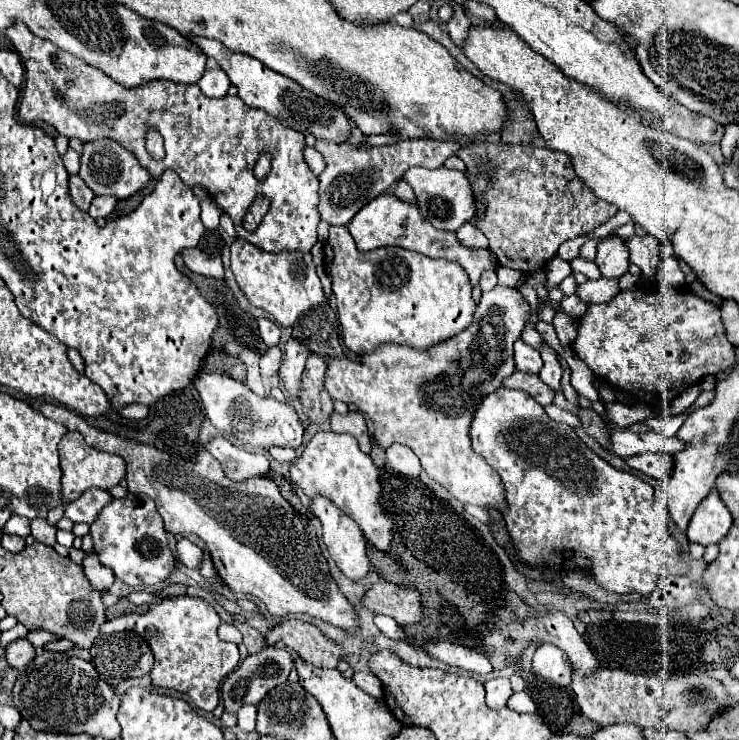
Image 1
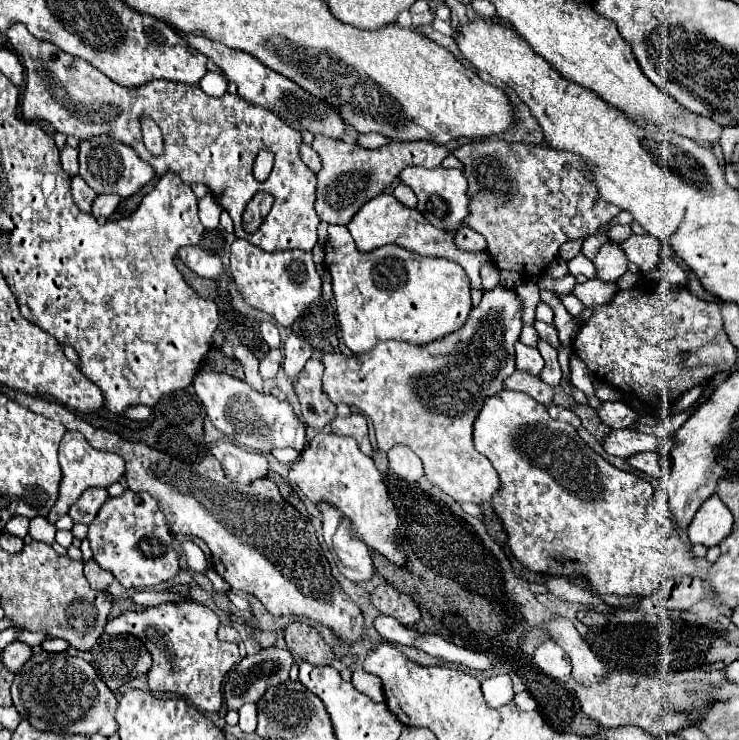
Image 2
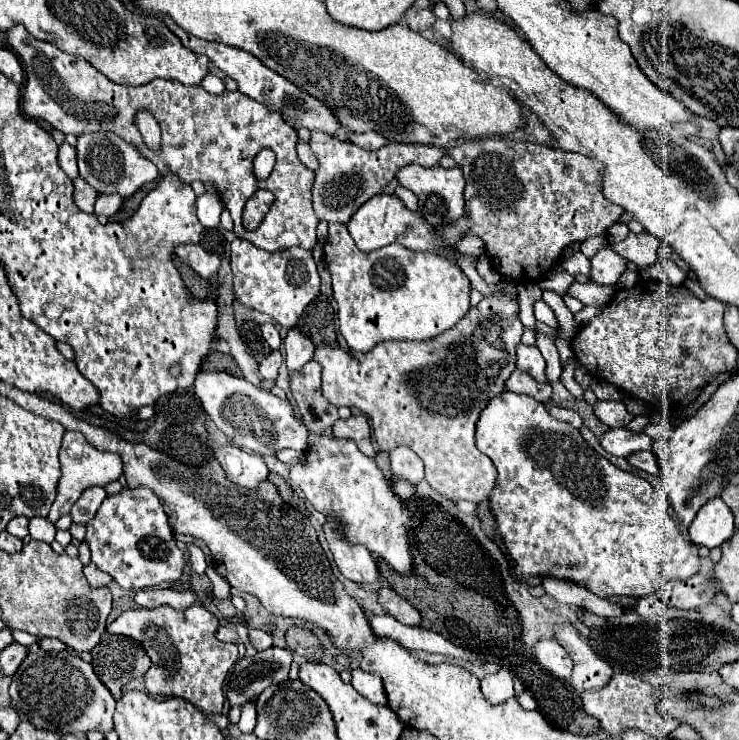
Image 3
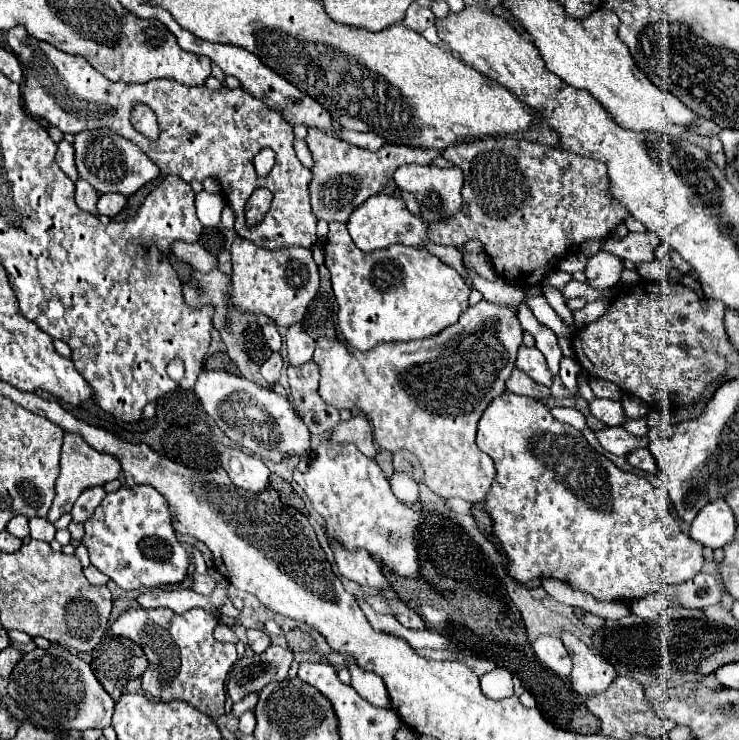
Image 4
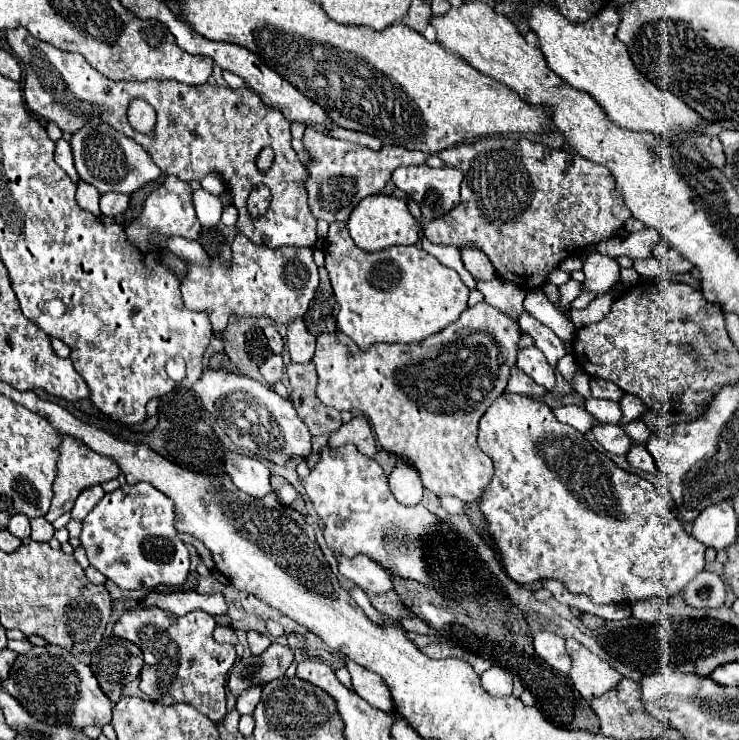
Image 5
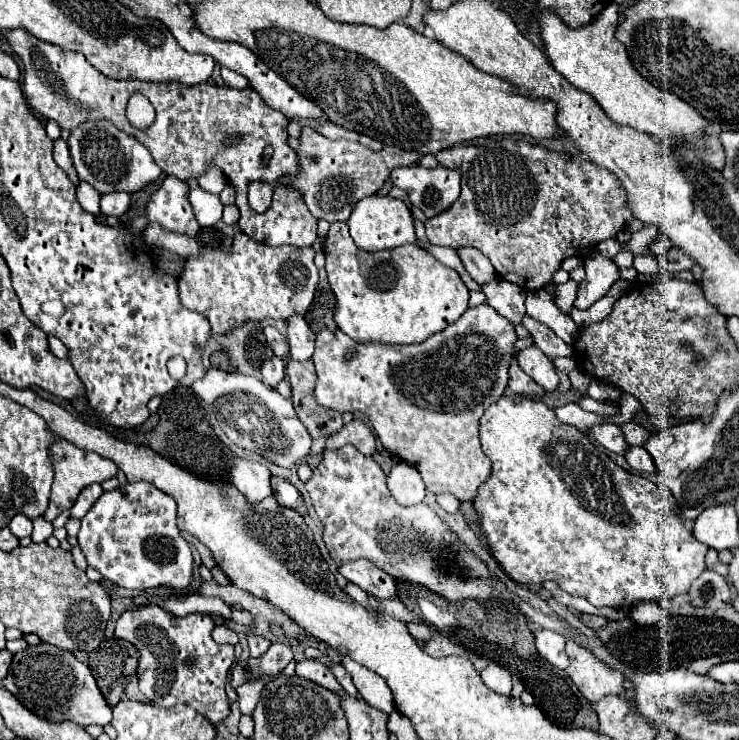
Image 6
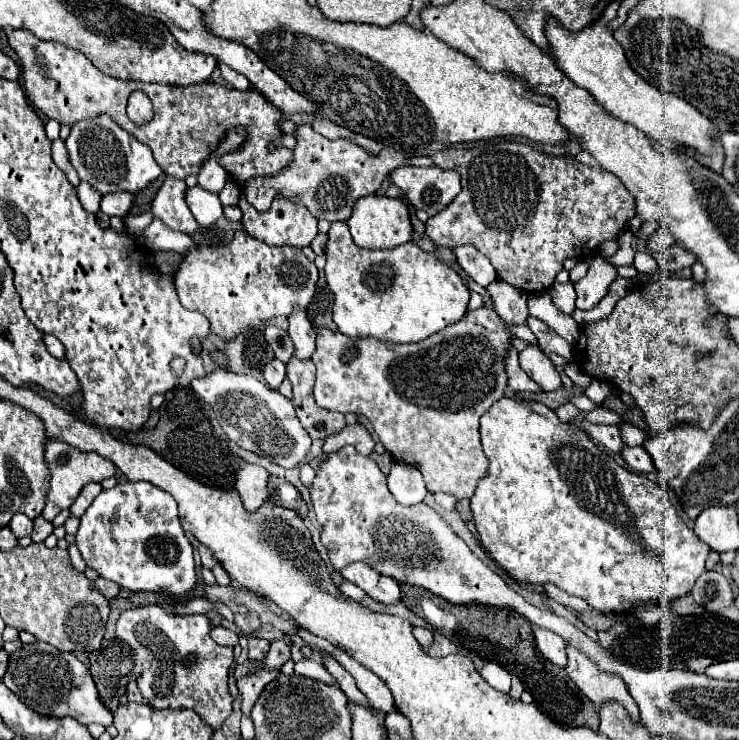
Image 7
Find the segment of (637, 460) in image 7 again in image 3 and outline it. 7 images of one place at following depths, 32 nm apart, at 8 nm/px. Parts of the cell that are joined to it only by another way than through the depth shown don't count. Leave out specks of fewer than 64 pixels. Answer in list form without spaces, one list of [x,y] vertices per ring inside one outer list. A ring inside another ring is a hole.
[[[636,452],[632,456],[628,456],[628,464],[632,468],[638,468],[646,474],[652,474],[652,476],[660,476],[660,464],[656,462],[656,454],[654,452]]]

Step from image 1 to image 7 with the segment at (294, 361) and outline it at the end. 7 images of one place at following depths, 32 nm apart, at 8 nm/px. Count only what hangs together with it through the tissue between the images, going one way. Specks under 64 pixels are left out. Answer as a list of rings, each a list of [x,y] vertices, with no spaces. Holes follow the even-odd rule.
[[[294,310],[290,316],[290,326],[288,326],[288,334],[294,342],[294,358],[300,358],[300,360],[308,360],[314,352],[314,338],[316,338],[316,332],[306,316],[304,310]]]

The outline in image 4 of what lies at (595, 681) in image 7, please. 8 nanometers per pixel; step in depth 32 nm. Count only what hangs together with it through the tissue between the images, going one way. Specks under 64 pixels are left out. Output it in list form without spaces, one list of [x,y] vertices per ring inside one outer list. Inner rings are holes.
[[[564,630],[560,634],[564,648],[568,650],[574,668],[572,668],[572,688],[576,688],[582,696],[598,694],[610,686],[610,682],[616,678],[616,670],[602,658],[596,656],[580,638],[576,638],[570,630]]]

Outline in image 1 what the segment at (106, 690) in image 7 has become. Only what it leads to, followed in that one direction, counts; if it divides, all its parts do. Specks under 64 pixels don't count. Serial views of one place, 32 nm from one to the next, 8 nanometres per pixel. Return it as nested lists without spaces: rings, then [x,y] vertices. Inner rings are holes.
[[[132,630],[98,636],[90,654],[92,666],[110,686],[150,674],[154,666],[154,654],[148,642],[144,642],[140,634],[132,634]]]

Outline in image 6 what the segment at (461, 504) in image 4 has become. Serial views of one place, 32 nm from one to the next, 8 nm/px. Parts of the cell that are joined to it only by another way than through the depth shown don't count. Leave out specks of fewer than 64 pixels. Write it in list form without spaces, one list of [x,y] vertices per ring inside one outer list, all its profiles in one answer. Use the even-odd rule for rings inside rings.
[[[438,494],[437,503],[449,513],[458,513],[461,501],[450,494]]]

